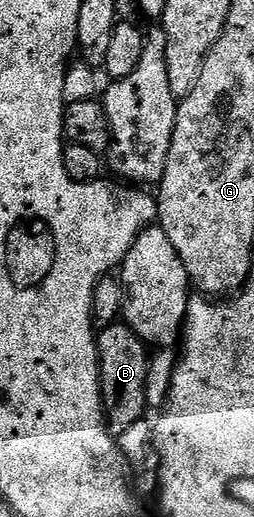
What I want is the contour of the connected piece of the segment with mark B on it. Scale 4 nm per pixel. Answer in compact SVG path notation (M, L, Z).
M115 323L97 334L98 338L98 370L100 371L100 387L102 388L102 409L106 413L106 424L111 433L120 435L132 427L132 423L140 423L147 416L148 410L148 363L150 353L146 342L136 335L125 323Z

